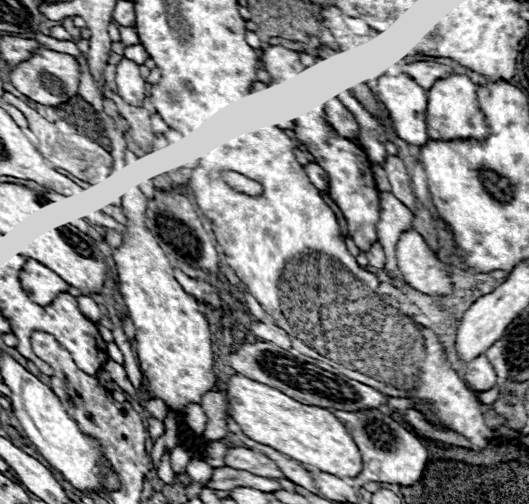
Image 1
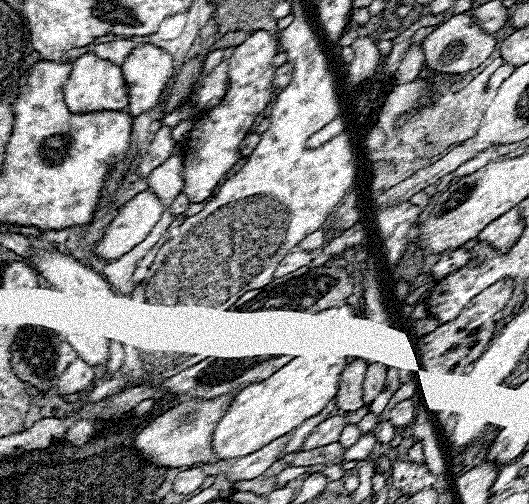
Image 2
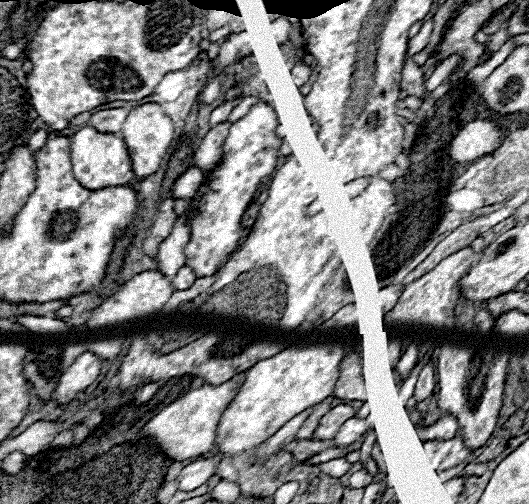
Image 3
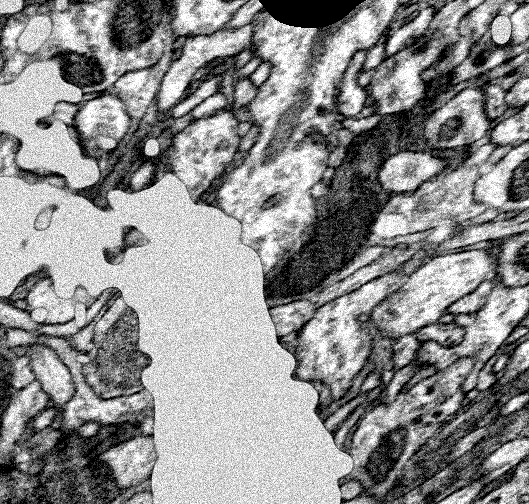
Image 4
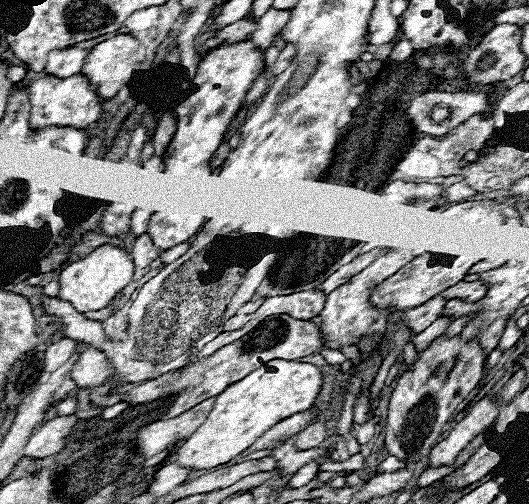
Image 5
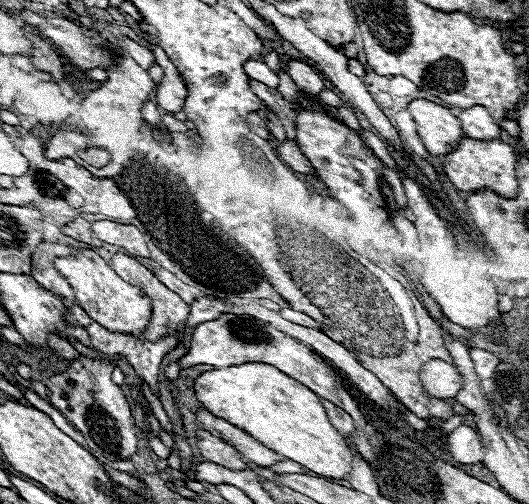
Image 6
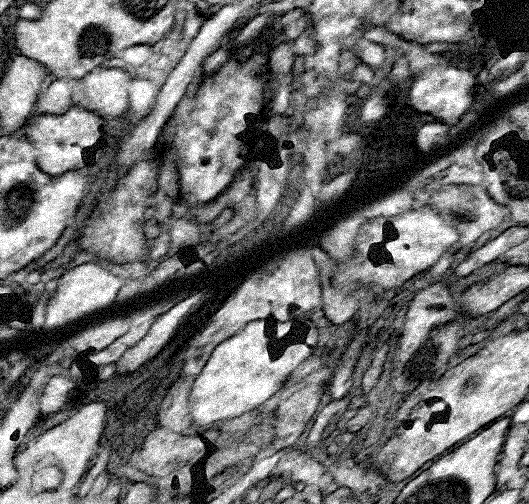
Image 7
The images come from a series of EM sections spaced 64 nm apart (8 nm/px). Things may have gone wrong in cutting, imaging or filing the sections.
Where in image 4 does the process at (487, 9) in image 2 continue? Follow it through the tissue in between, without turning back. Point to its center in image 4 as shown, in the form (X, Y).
(495, 107)

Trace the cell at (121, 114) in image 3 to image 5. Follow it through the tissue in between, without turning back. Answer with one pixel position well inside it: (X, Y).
(64, 63)

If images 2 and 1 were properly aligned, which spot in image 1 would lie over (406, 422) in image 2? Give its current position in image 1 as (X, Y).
(157, 452)

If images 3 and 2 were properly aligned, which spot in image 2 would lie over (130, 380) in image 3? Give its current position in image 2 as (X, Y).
(124, 392)

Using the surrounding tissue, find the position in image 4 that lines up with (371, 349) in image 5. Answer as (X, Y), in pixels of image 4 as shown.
(346, 374)

